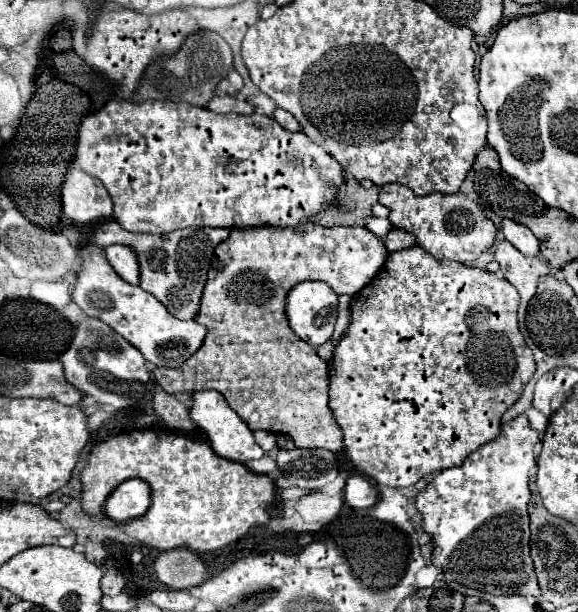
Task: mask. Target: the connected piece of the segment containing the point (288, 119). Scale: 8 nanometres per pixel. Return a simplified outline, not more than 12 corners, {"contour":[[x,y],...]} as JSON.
{"contour":[[284,109],[274,111],[276,119],[282,127],[296,133],[300,129],[288,111]]}

